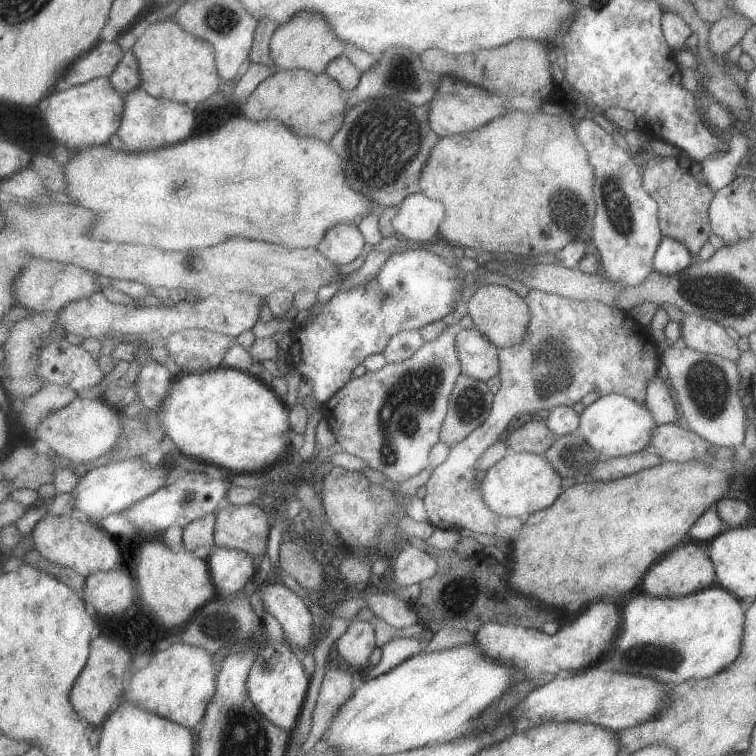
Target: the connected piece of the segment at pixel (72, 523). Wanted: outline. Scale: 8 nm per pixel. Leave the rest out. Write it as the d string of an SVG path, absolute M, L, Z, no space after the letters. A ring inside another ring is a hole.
M69 513L65 515L48 515L42 518L34 528L34 545L40 552L65 567L74 568L87 578L100 571L109 571L119 568L124 554L120 544L116 542L113 534L106 530L102 523L92 520L82 522L72 518Z

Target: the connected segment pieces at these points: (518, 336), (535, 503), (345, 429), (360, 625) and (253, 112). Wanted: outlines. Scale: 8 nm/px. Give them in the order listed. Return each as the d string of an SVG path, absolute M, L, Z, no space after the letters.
M485 285L469 298L469 314L476 328L485 334L499 349L505 349L523 341L529 324L531 310L525 299L505 285Z
M536 453L506 455L489 468L480 482L485 503L503 517L525 520L536 511L548 508L562 494L562 477L550 461Z
M452 317L449 320L450 328L436 340L426 341L425 346L411 359L403 363L389 363L379 371L367 371L365 375L350 381L322 406L322 413L330 422L343 450L363 459L368 466L382 472L389 480L398 484L430 466L430 451L441 440L440 428L447 415L449 396L461 373L455 341L456 328Z
M355 619L337 641L337 650L352 667L367 671L372 654L380 646L377 628L373 620L365 622Z
M308 69L282 70L265 80L243 105L248 117L256 121L278 119L292 127L299 135L326 138L332 142L344 128L349 99L337 78L327 72L316 74Z

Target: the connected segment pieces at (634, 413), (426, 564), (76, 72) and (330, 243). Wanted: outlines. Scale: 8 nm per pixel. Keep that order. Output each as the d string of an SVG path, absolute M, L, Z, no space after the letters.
M610 393L602 395L584 409L576 435L584 437L587 444L606 459L631 455L649 448L657 426L646 402L641 403L618 393Z
M416 545L406 546L391 558L396 585L405 587L432 578L440 565L441 559L435 559L435 556Z
M118 38L111 42L102 40L92 52L74 62L70 72L56 85L55 91L66 91L97 78L111 77L125 56L125 47Z
M342 223L333 226L318 247L338 266L348 266L367 251L368 243L360 223Z

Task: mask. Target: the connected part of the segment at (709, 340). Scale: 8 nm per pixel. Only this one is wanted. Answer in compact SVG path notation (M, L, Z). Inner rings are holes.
M688 313L681 324L681 331L687 346L698 352L720 355L736 364L742 354L727 329L712 319Z

